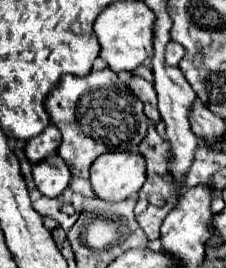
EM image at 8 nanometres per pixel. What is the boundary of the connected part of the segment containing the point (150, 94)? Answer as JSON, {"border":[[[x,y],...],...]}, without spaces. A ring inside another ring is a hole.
{"border":[[[132,74],[128,86],[130,86],[130,90],[144,102],[144,112],[146,112],[146,116],[148,116],[150,120],[158,122],[158,120],[160,120],[160,114],[158,114],[158,108],[156,108],[156,90],[154,90],[152,82],[146,82],[142,76]]]}

